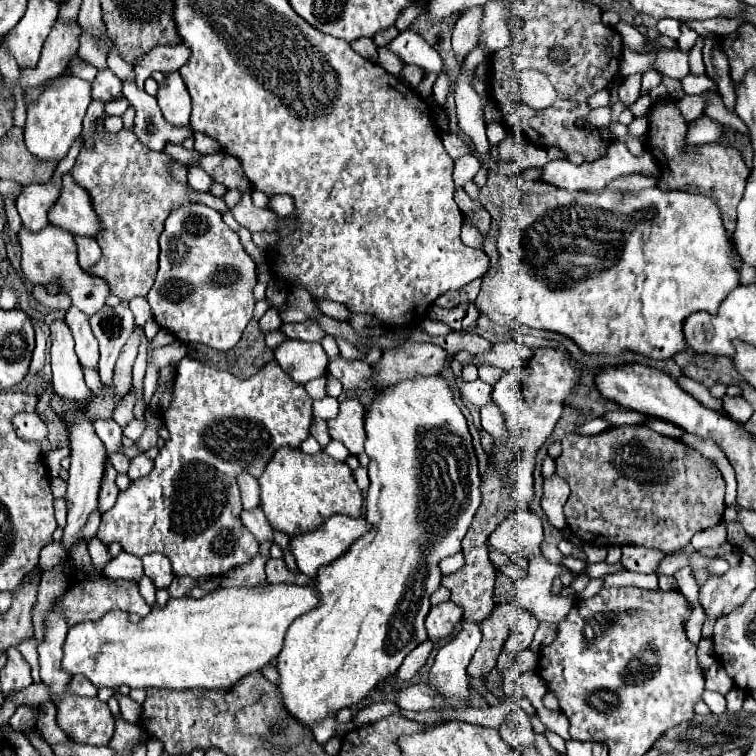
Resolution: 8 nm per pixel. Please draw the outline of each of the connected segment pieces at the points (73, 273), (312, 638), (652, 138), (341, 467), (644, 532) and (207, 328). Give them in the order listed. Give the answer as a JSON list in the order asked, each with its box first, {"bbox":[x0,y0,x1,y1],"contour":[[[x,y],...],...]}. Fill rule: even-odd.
[{"bbox":[17,223,109,315],"contour":[[[49,223],[47,227],[43,227],[37,233],[29,231],[27,227],[21,227],[17,237],[19,237],[19,245],[21,245],[21,267],[23,267],[25,277],[31,283],[41,283],[41,285],[57,283],[57,285],[61,285],[61,289],[71,295],[73,305],[77,309],[81,309],[85,315],[93,315],[105,305],[105,301],[109,297],[109,287],[105,287],[105,279],[91,277],[89,273],[85,273],[79,267],[77,249],[75,249],[71,233],[67,233],[65,229],[53,227]]]},{"bbox":[277,375,481,729],"contour":[[[429,375],[429,377],[413,377],[413,379],[405,379],[401,383],[395,383],[383,391],[377,393],[377,397],[373,399],[373,403],[367,407],[365,413],[365,431],[367,431],[367,441],[365,441],[365,453],[369,455],[369,491],[367,491],[367,503],[365,503],[365,519],[371,523],[371,531],[363,537],[359,537],[349,549],[347,553],[343,553],[339,559],[335,559],[333,563],[325,565],[319,569],[315,581],[313,581],[313,589],[317,593],[319,605],[313,611],[307,611],[305,615],[297,617],[291,627],[287,629],[285,635],[285,643],[283,649],[277,657],[277,671],[279,671],[279,695],[281,695],[281,703],[283,707],[289,711],[289,715],[293,715],[293,719],[297,719],[301,725],[305,725],[307,729],[313,729],[313,725],[317,725],[319,721],[327,719],[329,715],[339,713],[345,707],[355,707],[359,705],[363,699],[369,697],[369,693],[385,679],[393,677],[397,673],[397,669],[401,667],[403,659],[407,653],[411,653],[417,645],[421,645],[423,641],[427,641],[427,631],[425,631],[425,615],[429,613],[431,605],[429,605],[429,597],[431,593],[439,587],[441,583],[441,573],[439,573],[439,561],[443,557],[455,555],[461,551],[461,541],[471,525],[471,519],[481,503],[481,493],[479,493],[479,469],[477,469],[477,457],[471,445],[471,435],[467,429],[467,421],[463,417],[463,413],[459,411],[459,407],[453,401],[453,391],[447,385],[447,381],[441,375]]]},{"bbox":[647,97,749,233],"contour":[[[667,97],[663,101],[657,101],[649,115],[649,145],[647,149],[657,157],[661,163],[661,189],[685,189],[689,193],[703,193],[713,199],[717,199],[719,209],[723,213],[723,223],[727,233],[733,233],[737,223],[737,205],[743,197],[745,189],[745,177],[749,175],[747,165],[743,163],[741,151],[733,147],[723,147],[717,143],[707,143],[699,147],[699,159],[697,161],[685,161],[683,149],[685,149],[685,133],[687,123],[683,121],[681,113],[673,105],[673,97]]]},{"bbox":[259,447,363,537],"contour":[[[281,447],[269,461],[263,475],[259,477],[261,487],[261,509],[265,511],[273,529],[287,533],[289,537],[317,529],[335,513],[349,517],[361,515],[363,497],[351,475],[347,463],[335,461],[323,449],[315,455],[305,455],[301,449]]]},{"bbox":[555,425,725,553],"contour":[[[623,425],[609,427],[591,437],[569,433],[561,443],[563,455],[555,461],[557,475],[571,487],[565,517],[577,537],[591,537],[593,541],[611,539],[609,533],[615,533],[619,545],[641,545],[661,549],[663,553],[677,553],[689,545],[697,531],[723,521],[725,479],[721,471],[711,459],[705,459],[679,439],[659,435],[647,425]],[[607,487],[615,487],[617,491],[605,495]],[[613,503],[619,505],[619,513],[617,509],[605,507]],[[587,509],[601,511],[599,517],[607,519],[607,523],[615,523],[617,529],[605,531],[605,521],[603,525],[587,523],[587,527],[583,527]]]},{"bbox":[147,203,257,351],"contour":[[[201,203],[183,207],[179,215],[169,215],[169,219],[165,221],[165,229],[161,233],[159,271],[147,295],[153,319],[159,323],[161,329],[167,329],[183,343],[203,343],[219,351],[229,351],[241,339],[243,329],[253,317],[253,287],[257,283],[255,269],[257,267],[239,243],[237,233],[223,223],[221,215],[215,209]]]}]

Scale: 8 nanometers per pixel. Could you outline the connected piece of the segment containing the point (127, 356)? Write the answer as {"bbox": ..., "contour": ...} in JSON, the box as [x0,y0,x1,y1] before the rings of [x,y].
{"bbox":[113,325,145,395],"contour":[[[137,325],[137,327],[133,329],[131,337],[127,339],[121,357],[117,359],[115,377],[113,377],[115,393],[117,393],[117,395],[125,395],[125,393],[131,389],[131,367],[133,367],[133,361],[135,361],[135,357],[137,357],[137,349],[139,349],[143,337],[145,337],[143,327]]]}

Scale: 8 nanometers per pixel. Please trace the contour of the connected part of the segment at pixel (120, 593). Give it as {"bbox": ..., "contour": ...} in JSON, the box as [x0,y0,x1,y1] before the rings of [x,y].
{"bbox":[59,579,151,625],"contour":[[[99,579],[99,581],[73,583],[63,593],[63,597],[59,601],[59,611],[67,617],[69,625],[77,625],[77,623],[85,623],[85,621],[97,621],[97,619],[101,619],[101,615],[105,615],[111,609],[121,609],[121,611],[137,613],[137,615],[143,617],[143,615],[149,613],[151,607],[139,595],[137,583],[127,581],[127,579]]]}

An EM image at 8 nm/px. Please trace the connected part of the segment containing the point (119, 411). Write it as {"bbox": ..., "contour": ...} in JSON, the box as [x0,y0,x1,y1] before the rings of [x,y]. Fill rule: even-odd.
{"bbox":[113,391,137,427],"contour":[[[131,391],[131,393],[129,393],[129,395],[119,403],[119,407],[115,409],[113,419],[115,419],[121,427],[125,427],[127,423],[133,421],[133,407],[135,407],[135,401],[137,401],[135,391]]]}

